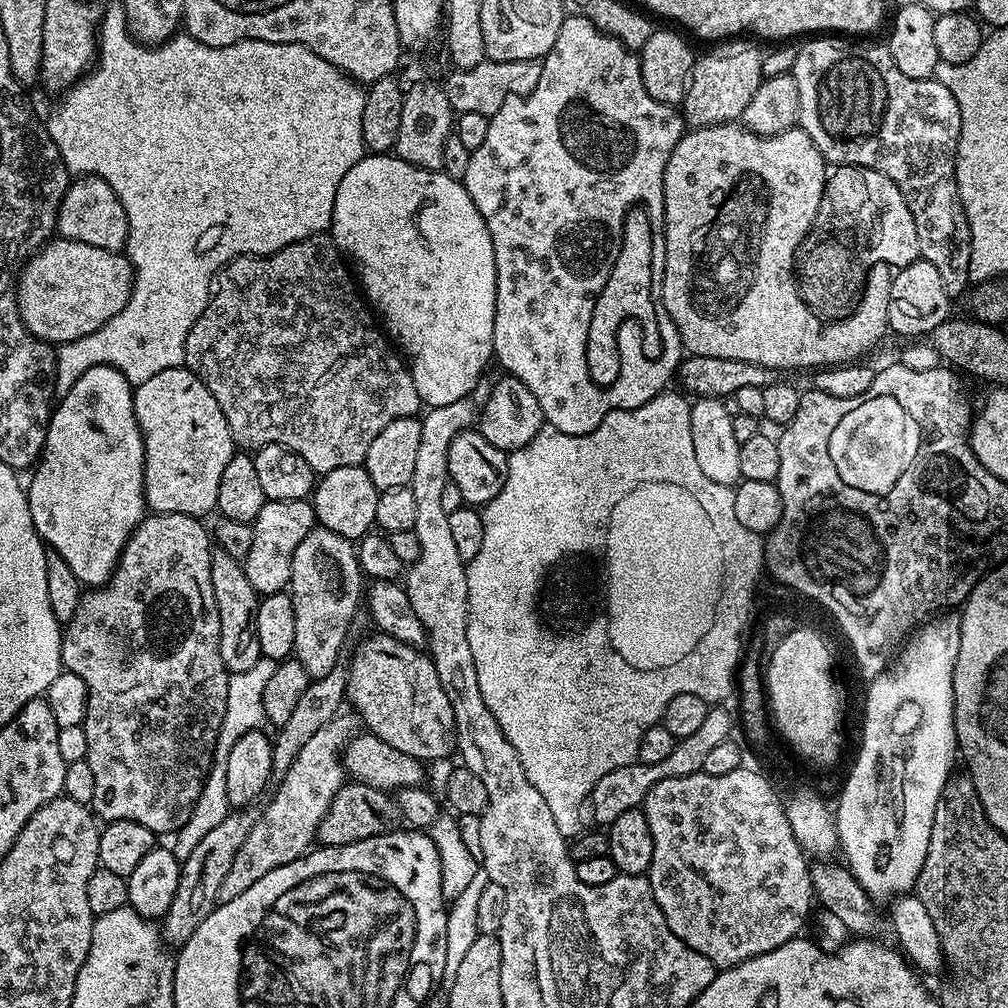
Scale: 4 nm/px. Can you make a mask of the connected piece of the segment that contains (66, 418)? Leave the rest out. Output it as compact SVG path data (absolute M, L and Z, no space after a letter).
M103 364L94 366L70 386L70 390L59 397L58 403L51 409L51 416L48 420L44 449L38 457L35 465L36 473L32 476L32 481L27 481L26 491L28 494L28 505L30 506L30 518L34 518L34 526L38 530L41 540L51 551L56 552L64 559L66 566L74 570L74 578L80 580L84 586L99 586L112 576L112 571L116 568L116 563L120 560L122 550L126 542L132 537L132 531L140 525L141 520L146 515L146 505L144 503L144 443L140 434L140 427L134 418L134 398L132 393L134 385L123 376L116 368L111 368Z

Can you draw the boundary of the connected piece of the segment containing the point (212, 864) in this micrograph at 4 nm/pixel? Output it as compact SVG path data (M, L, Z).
M256 806L229 811L228 816L222 818L222 822L218 822L218 826L214 826L214 830L210 830L210 834L206 834L206 838L202 838L202 842L198 842L198 846L194 846L194 850L190 850L183 857L178 891L174 894L174 902L170 902L170 910L162 917L162 939L165 945L184 944L190 938L190 934L194 934L194 930L198 930L198 926L202 926L202 922L206 922L206 918L215 910L220 900L222 881L226 879L226 874L230 874L230 865L234 863L234 858L238 858L238 850L242 850L242 842L246 842L250 830L254 830L254 826L259 822L260 813L261 809Z

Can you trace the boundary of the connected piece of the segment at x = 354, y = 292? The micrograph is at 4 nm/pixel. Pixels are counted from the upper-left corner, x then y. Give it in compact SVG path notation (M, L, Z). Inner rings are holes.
M321 234L319 236L307 236L298 242L288 244L282 250L275 252L272 256L262 256L259 258L254 256L240 256L237 260L230 261L230 263L224 265L222 271L219 273L218 279L214 284L214 291L209 299L208 305L206 306L206 310L202 310L198 322L194 322L194 326L186 338L186 350L184 351L183 367L192 369L193 374L206 386L206 390L210 390L210 394L214 394L214 402L218 402L218 406L222 406L222 414L226 414L226 422L232 431L232 439L237 445L239 445L239 447L240 444L244 447L241 449L255 450L258 448L265 448L267 444L280 444L283 448L290 449L294 454L306 458L306 462L310 462L310 466L315 472L317 472L317 474L323 474L330 470L338 470L338 466L354 466L355 464L363 465L364 459L366 458L366 450L370 450L370 442L374 442L374 438L378 438L378 434L382 434L382 430L386 430L386 426L390 426L390 422L394 422L398 418L416 416L422 408L420 395L414 386L414 378L412 377L412 373L407 363L401 359L395 347L392 347L393 349L388 348L388 344L390 345L389 337L385 335L382 331L381 325L374 319L373 313L370 311L369 305L366 303L365 297L362 295L361 289L358 287L353 273L350 271L349 265L347 263L344 265L340 259L342 259L342 253L340 249L337 248L336 243L332 241L331 235Z

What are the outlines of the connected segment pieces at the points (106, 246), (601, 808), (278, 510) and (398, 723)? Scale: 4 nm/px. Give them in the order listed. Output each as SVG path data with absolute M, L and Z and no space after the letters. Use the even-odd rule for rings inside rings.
M81 175L73 179L65 190L62 206L58 210L56 232L63 239L86 242L86 246L98 246L98 250L110 250L120 254L128 242L128 219L122 202L112 187L97 176Z
M711 707L706 716L705 721L701 725L701 729L688 735L686 738L677 741L674 750L669 757L661 762L654 764L627 764L620 766L616 770L610 770L594 786L594 790L589 796L588 812L592 814L593 820L598 826L607 826L612 824L613 820L619 815L625 813L626 810L639 807L645 798L645 795L658 782L664 778L684 777L686 774L703 771L702 763L706 759L712 747L718 746L719 742L727 740L731 737L731 730L734 730L734 718L728 711L718 710L719 707Z
M265 500L258 518L251 523L254 530L254 546L242 561L250 586L261 596L283 592L292 582L294 550L316 524L316 515L308 500Z
M385 634L375 635L362 641L352 661L347 661L347 703L356 707L355 715L371 735L390 742L390 746L402 750L402 754L410 754L421 762L453 755L456 747L454 710L450 710L450 698L446 698L442 682L438 682L438 670L434 670L431 656L417 645L403 644L398 638Z

